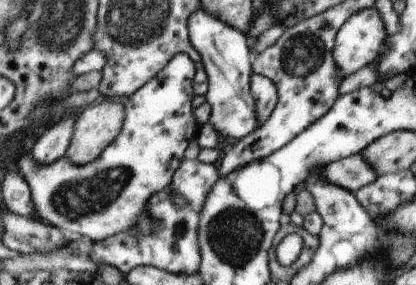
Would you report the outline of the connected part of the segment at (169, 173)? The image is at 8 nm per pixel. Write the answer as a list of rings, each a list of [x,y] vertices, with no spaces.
[[[186,53],[176,55],[170,64],[150,83],[145,84],[134,96],[129,97],[126,106],[126,120],[119,137],[93,163],[84,166],[73,165],[67,158],[45,167],[37,165],[30,153],[17,161],[19,172],[25,176],[32,189],[35,207],[43,222],[57,226],[69,235],[81,235],[97,243],[119,233],[136,231],[149,235],[153,226],[149,202],[155,194],[170,188],[175,172],[186,157],[191,140],[197,138],[200,128],[193,115],[191,100],[195,95],[194,79],[196,65]]]

